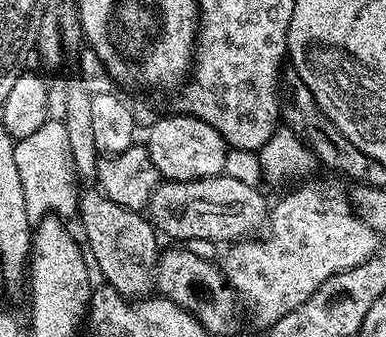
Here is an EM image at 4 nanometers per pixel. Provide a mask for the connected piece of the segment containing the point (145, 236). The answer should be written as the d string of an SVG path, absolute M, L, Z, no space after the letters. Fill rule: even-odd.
M92 190L80 192L76 210L76 214L81 217L81 231L85 234L83 243L92 262L95 267L97 262L97 267L105 278L102 280L114 287L119 294L126 297L148 296L155 287L159 254L157 228L142 212L123 209L123 205L115 205L115 201L102 195L100 190Z

